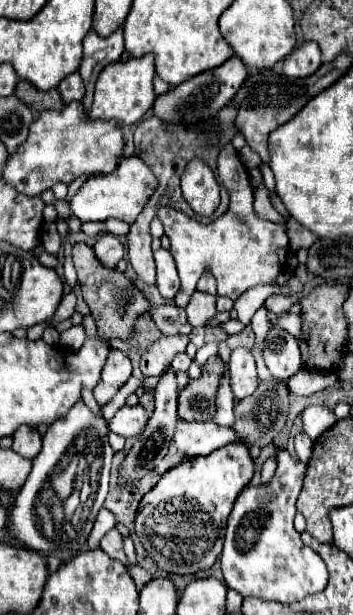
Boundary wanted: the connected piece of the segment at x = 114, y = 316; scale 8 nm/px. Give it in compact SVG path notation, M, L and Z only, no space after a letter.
M76 244L72 248L72 258L74 258L74 266L78 272L78 284L82 288L84 300L86 300L86 304L88 304L88 308L96 320L98 338L102 338L106 342L110 342L114 338L128 342L132 332L134 332L136 320L140 316L148 314L148 310L150 310L148 298L134 286L134 282L124 272L102 266L90 246Z

